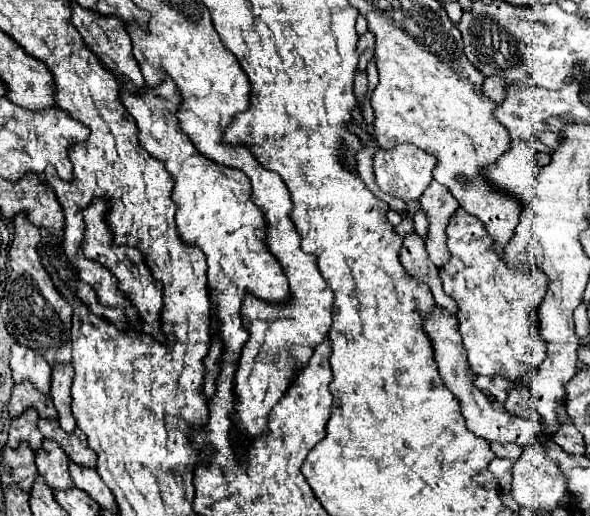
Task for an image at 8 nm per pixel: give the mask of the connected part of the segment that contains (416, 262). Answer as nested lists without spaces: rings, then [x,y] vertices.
[[[412,232],[412,234],[404,236],[404,246],[400,250],[400,262],[408,274],[412,274],[414,278],[418,278],[420,282],[430,286],[432,296],[438,306],[442,306],[450,314],[458,312],[456,302],[442,290],[442,280],[438,276],[438,268],[430,262],[426,246],[424,246],[424,238],[420,234]]]

